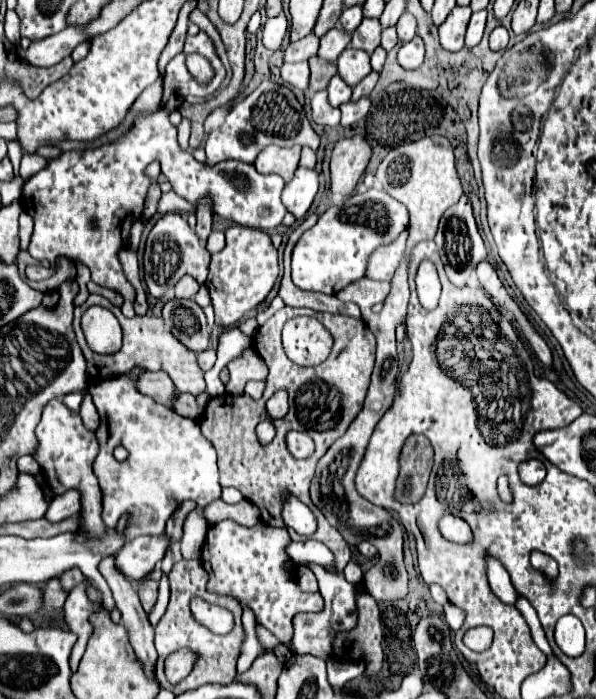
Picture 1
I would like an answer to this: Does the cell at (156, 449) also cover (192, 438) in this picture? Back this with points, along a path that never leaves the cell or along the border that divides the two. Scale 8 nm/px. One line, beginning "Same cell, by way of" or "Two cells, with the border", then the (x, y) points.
Same cell, by way of (174, 446)

